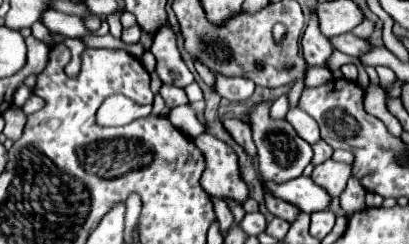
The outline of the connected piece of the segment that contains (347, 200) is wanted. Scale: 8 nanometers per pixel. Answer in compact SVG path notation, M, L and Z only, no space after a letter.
M350 177L348 187L340 195L340 203L342 203L344 211L350 213L350 211L362 211L362 209L366 209L366 205L364 205L364 193L366 193L366 189L362 187L362 183L356 177Z

